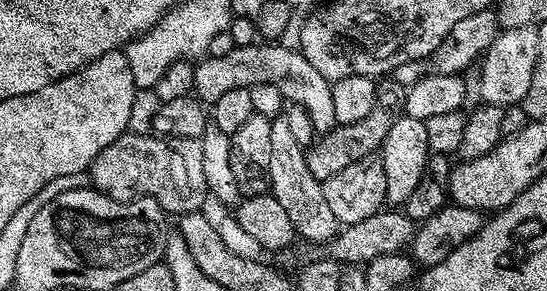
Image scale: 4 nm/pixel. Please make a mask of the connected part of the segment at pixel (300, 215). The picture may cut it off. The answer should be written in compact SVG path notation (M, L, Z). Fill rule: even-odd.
M286 115L275 117L271 121L269 145L269 178L267 179L270 195L281 202L281 207L289 214L296 233L307 240L330 241L340 231L341 225L333 218L329 202L325 202L322 183L309 174L307 153L294 137Z

